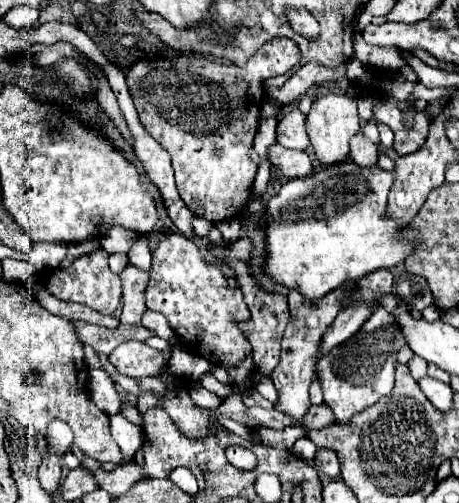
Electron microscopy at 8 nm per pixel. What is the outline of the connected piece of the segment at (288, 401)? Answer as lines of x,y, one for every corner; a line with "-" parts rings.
337,288
333,292
329,292
327,296
319,298
319,300
311,300
305,298
301,292
297,290
289,290
289,310
291,310
291,318
289,324
285,328
283,340
281,340
281,362
279,366
271,372
271,380
277,388
277,404
275,408
289,416
293,426
303,428
303,418
311,406
309,402
309,386
313,380
313,366
315,366
315,356
317,356
317,346
321,342
321,336
325,334
325,330
331,326
331,322
335,320
337,312
339,312
339,298
343,298
343,288

